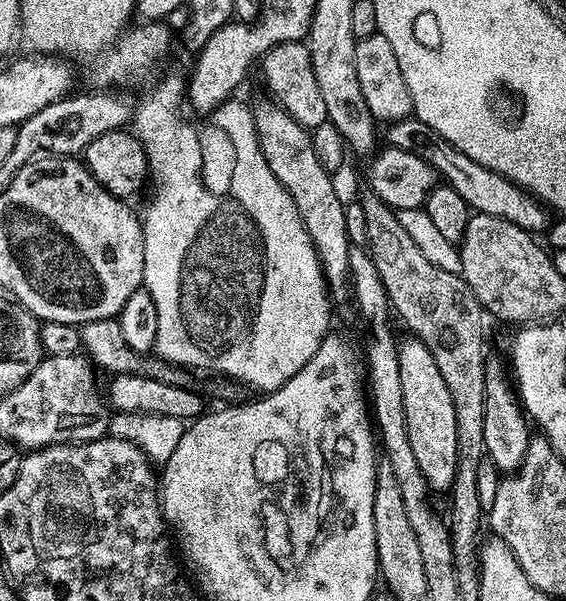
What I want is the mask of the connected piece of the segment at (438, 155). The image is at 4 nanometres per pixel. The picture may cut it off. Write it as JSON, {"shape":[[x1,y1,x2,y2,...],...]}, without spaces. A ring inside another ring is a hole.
{"shape":[[416,117,389,124,385,128,384,139,389,146,412,152,423,159,447,186,456,190,475,214,500,217,506,223,521,227,526,233,540,233,545,230,548,219,545,219,543,208,533,196,527,195,503,175,460,153,446,139,440,137,430,126,424,125]]}

